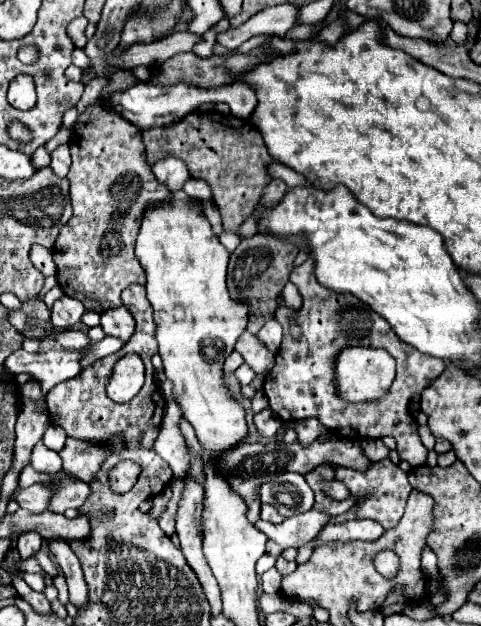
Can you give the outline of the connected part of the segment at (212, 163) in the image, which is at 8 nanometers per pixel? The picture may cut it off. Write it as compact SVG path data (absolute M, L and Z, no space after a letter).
M190 112L182 120L162 126L142 130L146 159L150 166L164 158L180 158L186 162L192 178L202 178L212 186L214 202L224 218L224 228L238 230L242 222L260 204L260 196L270 182L264 166L272 162L262 136L246 120L236 120L234 116L224 116L220 112Z

